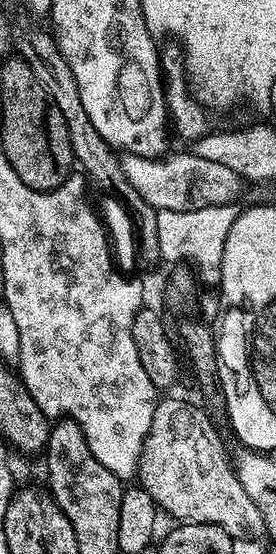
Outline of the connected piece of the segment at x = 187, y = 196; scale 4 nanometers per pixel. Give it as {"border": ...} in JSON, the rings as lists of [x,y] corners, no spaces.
{"border":[[[128,151],[120,158],[122,171],[130,179],[130,187],[157,209],[166,213],[185,213],[207,205],[227,205],[242,186],[242,178],[230,167],[214,159],[206,159],[191,151],[172,153],[163,161],[160,155]]]}

